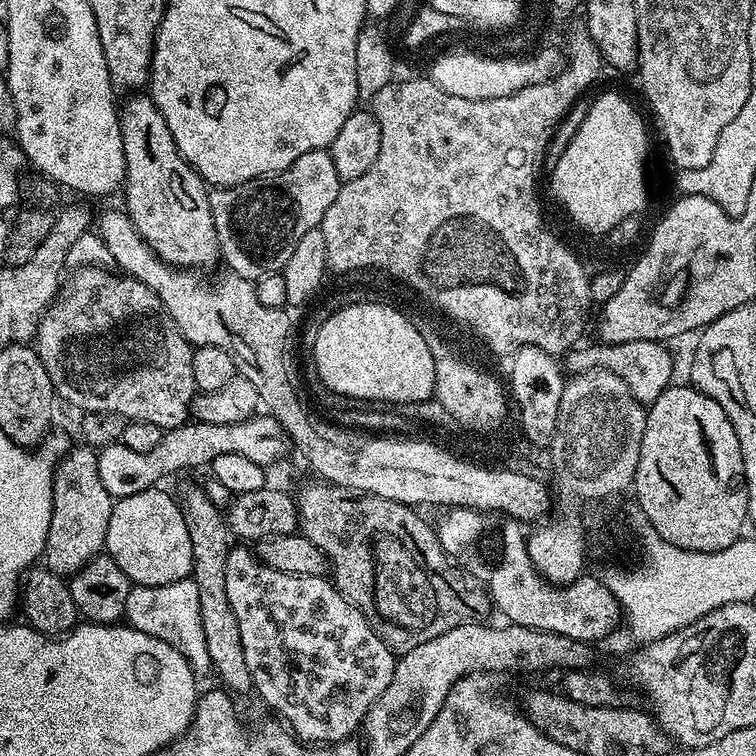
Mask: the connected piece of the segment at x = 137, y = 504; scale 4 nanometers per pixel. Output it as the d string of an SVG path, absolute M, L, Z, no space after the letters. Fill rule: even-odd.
M159 487L147 488L138 494L121 496L112 506L104 546L107 555L111 556L114 562L118 562L118 566L128 575L133 585L166 586L170 582L189 579L192 574L190 530L186 526L186 518L182 514L177 497L160 491Z

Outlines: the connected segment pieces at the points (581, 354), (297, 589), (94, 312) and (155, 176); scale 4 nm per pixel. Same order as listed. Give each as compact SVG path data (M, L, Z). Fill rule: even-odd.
M631 340L621 344L595 343L588 345L585 343L567 353L569 373L575 374L595 368L605 368L610 374L616 374L626 384L626 390L630 390L632 397L645 406L654 403L658 394L665 392L673 383L672 356L664 349L667 347L661 341Z
M236 546L229 547L228 549L228 557L226 558L226 594L230 597L230 607L234 609L234 618L238 618L238 634L242 634L242 650L246 654L246 666L250 670L250 674L252 675L252 683L254 685L255 695L260 695L262 699L265 700L266 703L269 704L270 707L273 708L275 715L279 717L281 721L293 732L295 736L297 736L300 740L303 740L305 744L309 746L331 746L339 742L339 740L347 740L349 737L353 735L352 732L361 727L363 725L368 711L374 706L374 702L377 698L382 694L382 690L386 690L386 686L390 686L390 678L394 674L394 666L397 662L397 657L394 655L391 648L388 647L387 644L384 643L383 638L378 635L374 629L372 629L371 624L368 623L368 619L365 618L364 613L360 611L359 608L356 607L352 601L347 600L345 596L342 595L336 589L335 583L331 579L325 578L324 576L299 576L298 574L286 574L282 570L274 570L268 564L265 564L263 560L260 559L259 555L255 551L252 552L251 547L248 546L240 546L244 548L236 548Z
M80 266L75 269L72 276L72 285L52 300L50 311L41 319L36 326L34 337L34 347L36 353L40 355L42 366L46 366L46 374L50 374L52 391L57 397L60 396L68 404L80 408L81 413L105 412L106 414L122 414L125 421L137 420L138 422L154 422L154 426L162 429L180 428L183 424L189 423L192 411L192 399L198 394L196 383L194 382L194 366L192 365L193 345L189 344L183 334L176 329L176 323L168 317L168 312L162 306L158 294L150 290L142 282L135 280L133 276L127 274L117 274L104 266Z
M132 94L127 98L129 100L122 104L122 111L119 113L124 151L123 207L132 219L136 233L152 247L159 260L165 260L173 268L181 270L204 270L200 268L208 268L215 260L221 259L218 234L214 230L214 214L210 214L209 189L204 179L182 158L174 142L174 134L170 134L151 95Z

